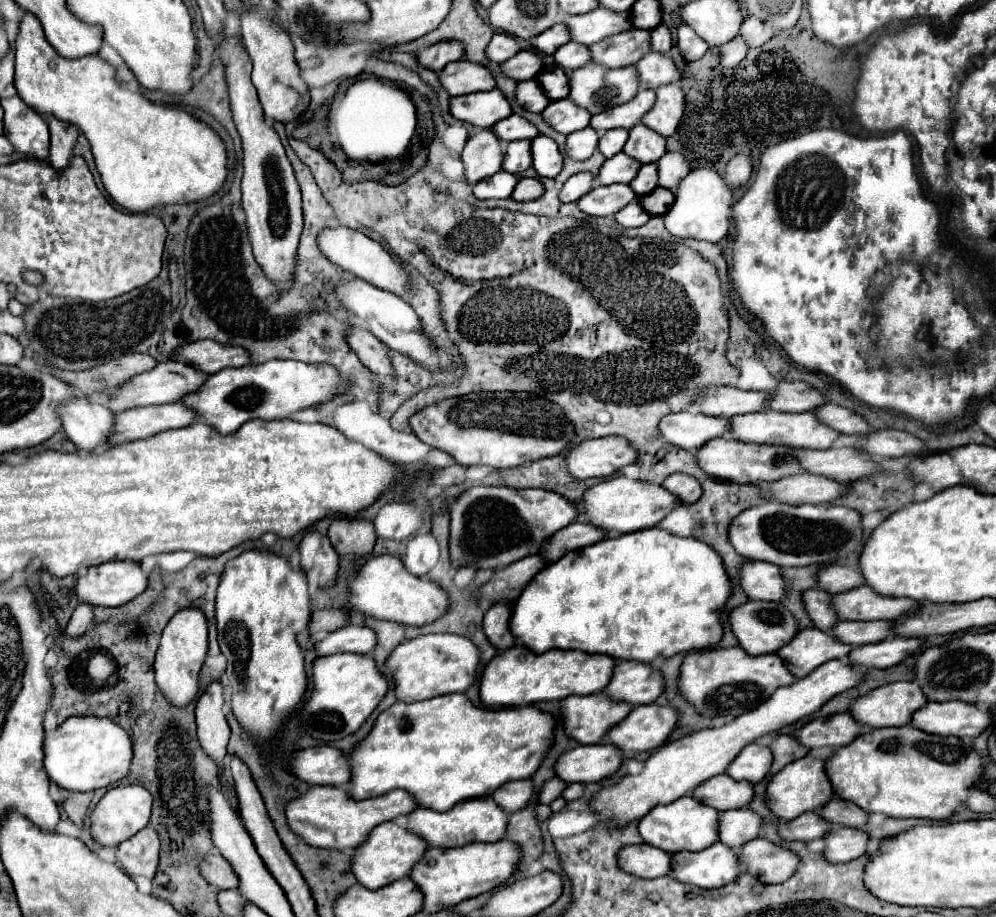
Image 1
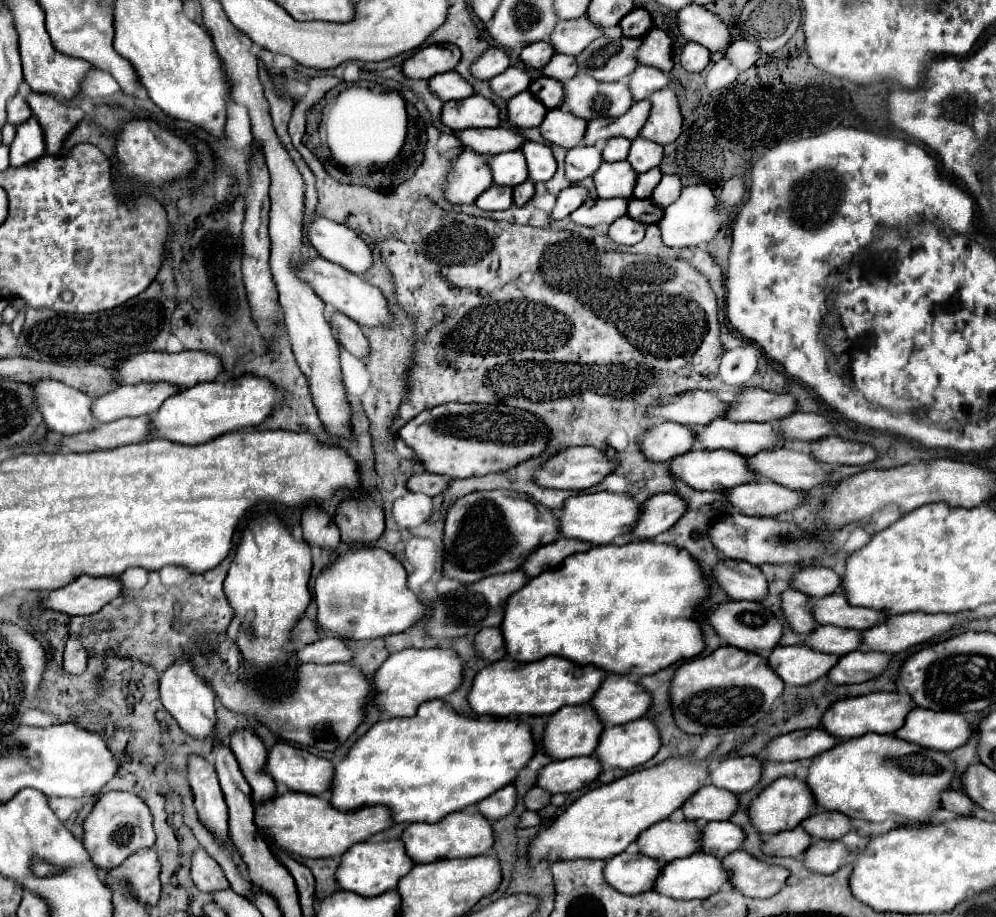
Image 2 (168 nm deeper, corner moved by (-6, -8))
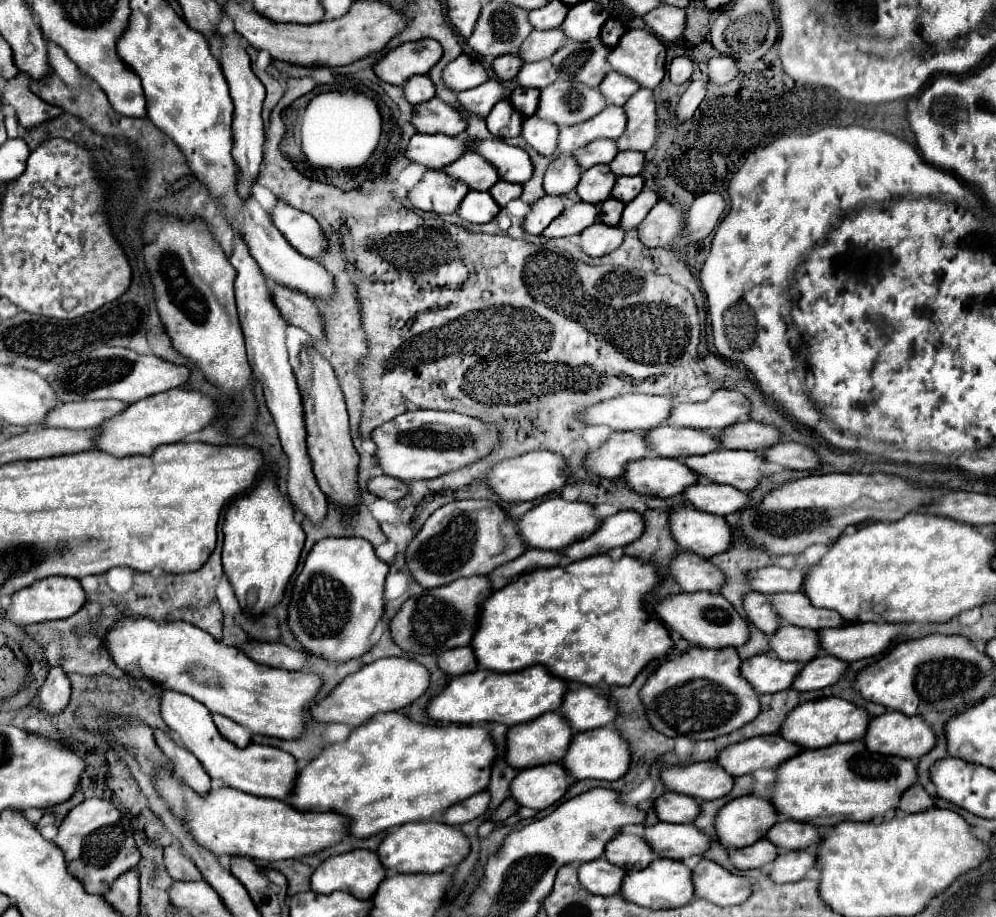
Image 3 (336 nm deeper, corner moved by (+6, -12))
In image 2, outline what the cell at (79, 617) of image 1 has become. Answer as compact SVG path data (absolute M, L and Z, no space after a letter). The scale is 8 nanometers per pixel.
M69 638L67 646L63 650L63 670L69 674L83 674L87 668L87 656L85 656L85 648L81 648L81 644L77 644L77 640Z

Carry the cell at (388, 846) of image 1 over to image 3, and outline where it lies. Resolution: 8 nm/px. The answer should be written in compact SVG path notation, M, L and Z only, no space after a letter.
M351 850L351 852L345 852L345 854L339 854L339 856L333 856L333 858L327 858L311 876L311 890L317 892L317 894L331 894L335 890L343 890L343 892L349 892L353 894L355 898L361 898L361 900L367 900L367 898L373 898L379 884L385 880L387 872L385 872L385 866L381 864L377 852L371 852L371 850Z

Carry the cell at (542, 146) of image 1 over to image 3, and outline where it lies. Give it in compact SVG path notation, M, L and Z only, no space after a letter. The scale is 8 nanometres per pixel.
M475 140L471 150L489 160L497 170L501 180L525 184L533 176L533 164L523 148L509 146L503 140Z

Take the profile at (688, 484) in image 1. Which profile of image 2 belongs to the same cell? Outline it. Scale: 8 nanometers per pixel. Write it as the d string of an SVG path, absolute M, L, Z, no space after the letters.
M673 494L651 496L641 504L641 512L637 524L631 528L631 536L635 538L655 538L657 534L669 530L685 512L685 500Z

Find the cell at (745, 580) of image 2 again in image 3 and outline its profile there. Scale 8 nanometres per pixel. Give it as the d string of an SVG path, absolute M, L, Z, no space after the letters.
M681 552L671 564L671 572L685 592L719 592L725 584L725 574L711 560L693 552Z

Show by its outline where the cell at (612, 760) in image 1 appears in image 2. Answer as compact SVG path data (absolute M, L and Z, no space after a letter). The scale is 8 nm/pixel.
M595 756L549 762L539 770L537 786L547 790L549 794L559 794L559 792L567 794L595 782L599 772L601 772L601 764Z

